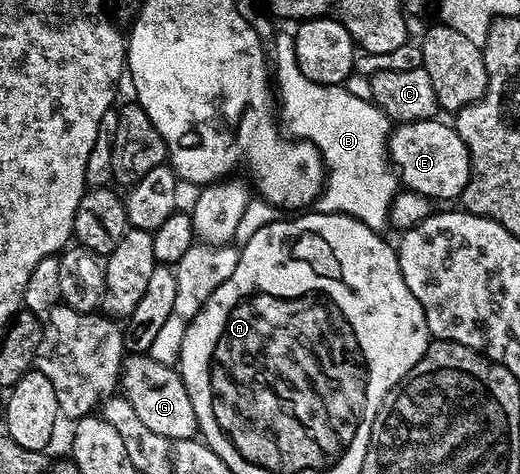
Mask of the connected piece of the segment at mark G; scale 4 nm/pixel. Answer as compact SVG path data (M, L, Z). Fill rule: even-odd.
M130 355L123 360L122 375L120 378L121 392L132 403L132 411L140 415L144 427L156 431L156 435L164 435L171 441L188 441L199 436L196 411L192 411L192 399L188 399L188 391L182 382L181 372L177 368L156 363L149 355Z

